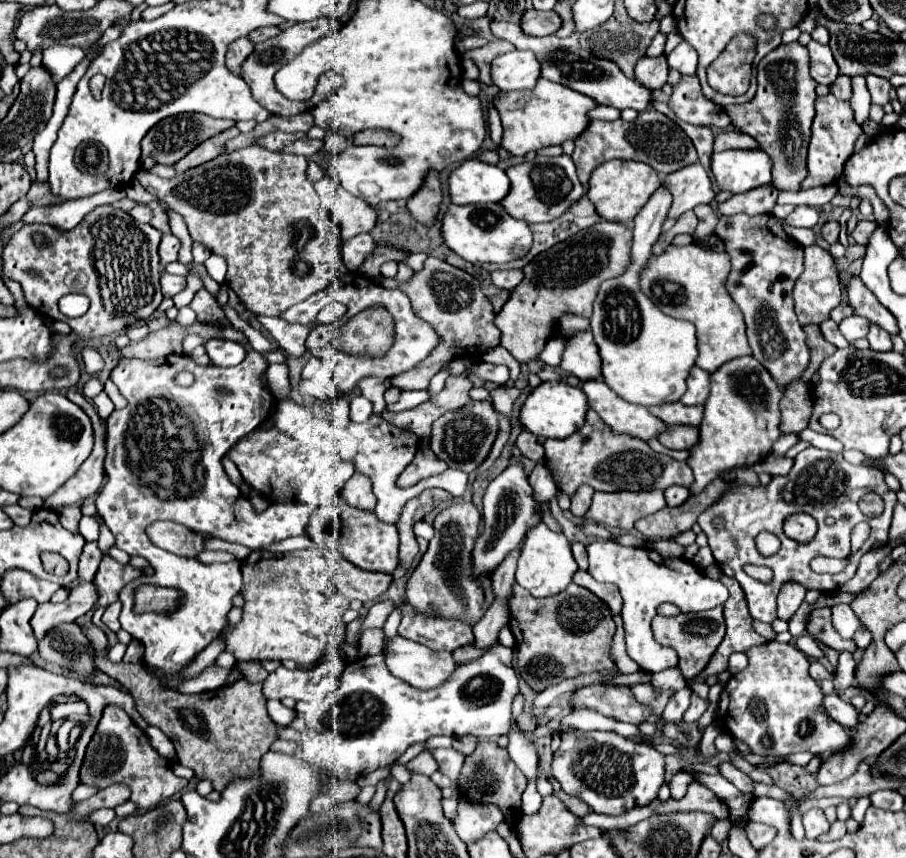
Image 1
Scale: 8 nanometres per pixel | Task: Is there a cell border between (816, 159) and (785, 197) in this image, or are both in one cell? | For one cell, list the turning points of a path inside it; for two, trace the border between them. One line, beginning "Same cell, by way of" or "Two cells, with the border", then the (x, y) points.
Two cells, with the border (800, 189), (808, 190), (814, 187), (826, 186), (837, 183)

